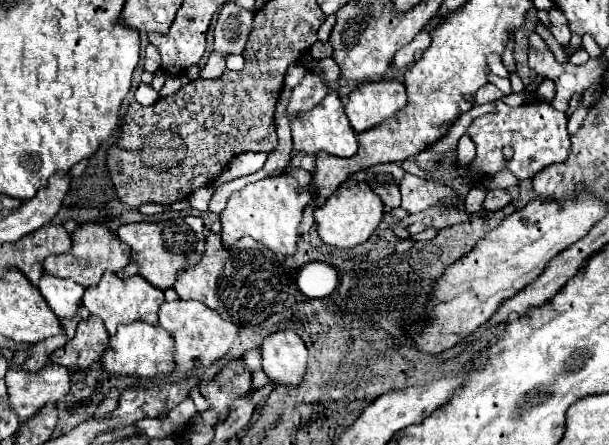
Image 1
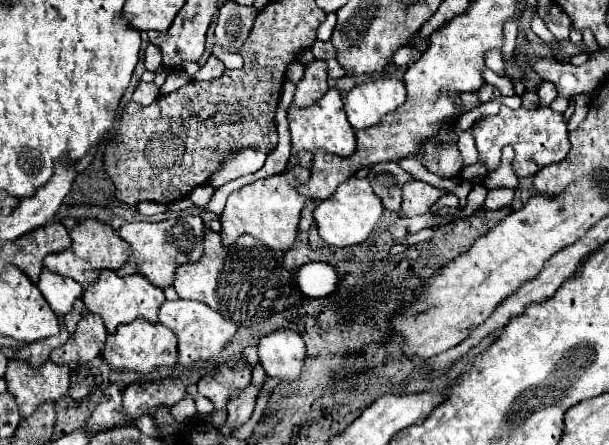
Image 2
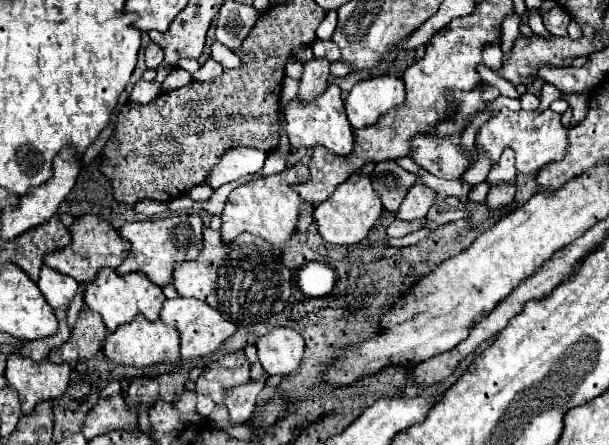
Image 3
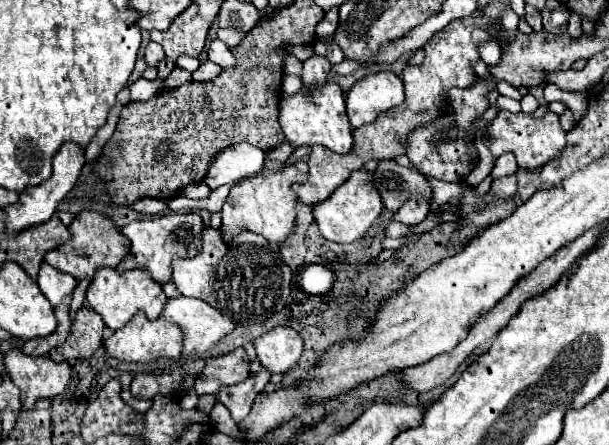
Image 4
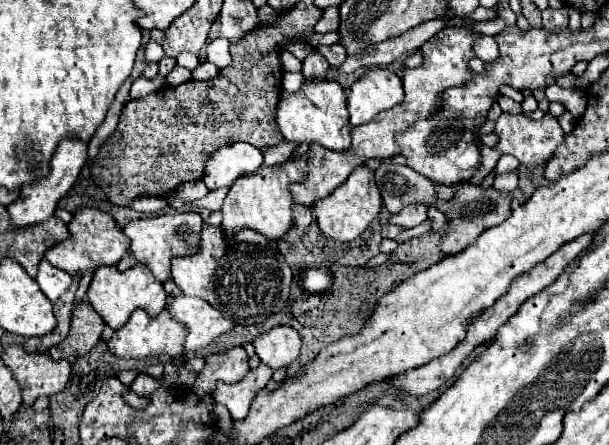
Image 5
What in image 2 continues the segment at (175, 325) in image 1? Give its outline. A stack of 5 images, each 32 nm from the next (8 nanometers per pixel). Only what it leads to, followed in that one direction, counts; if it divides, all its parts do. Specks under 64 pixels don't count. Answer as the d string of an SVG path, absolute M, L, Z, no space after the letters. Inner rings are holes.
M166 300L166 304L162 304L160 308L160 322L174 330L174 334L178 336L178 362L182 366L192 366L194 362L220 356L220 352L236 334L236 326L232 322L224 320L216 310L208 308L204 302L198 300Z

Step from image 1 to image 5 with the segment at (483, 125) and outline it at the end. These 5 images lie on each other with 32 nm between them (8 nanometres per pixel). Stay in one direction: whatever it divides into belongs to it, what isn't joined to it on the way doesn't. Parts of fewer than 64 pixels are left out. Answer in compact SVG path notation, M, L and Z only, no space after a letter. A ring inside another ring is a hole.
M502 114L496 120L494 132L500 136L496 150L502 154L516 156L522 162L522 166L536 166L536 164L548 162L556 152L556 148L564 142L564 132L558 126L558 120L550 114L540 120L530 120L524 114Z

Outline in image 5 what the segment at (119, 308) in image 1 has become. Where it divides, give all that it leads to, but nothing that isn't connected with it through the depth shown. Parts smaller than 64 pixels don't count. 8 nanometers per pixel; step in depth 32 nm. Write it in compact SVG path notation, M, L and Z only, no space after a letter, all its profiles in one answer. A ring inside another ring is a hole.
M138 264L126 272L118 272L116 266L100 266L94 272L94 278L88 288L88 300L92 308L102 316L102 320L112 328L118 330L126 324L126 320L132 316L136 308L144 308L150 316L158 316L166 304L168 304L168 294L164 292L162 282L158 282L150 268L144 264Z

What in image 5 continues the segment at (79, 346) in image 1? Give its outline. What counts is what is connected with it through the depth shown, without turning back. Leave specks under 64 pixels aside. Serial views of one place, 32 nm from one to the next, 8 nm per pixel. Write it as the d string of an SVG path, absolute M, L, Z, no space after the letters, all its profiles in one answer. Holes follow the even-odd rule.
M88 302L74 306L70 332L60 344L56 344L48 350L50 358L52 360L66 358L72 362L74 358L90 352L90 348L94 348L98 344L102 328L104 328L102 318L94 312L94 308Z

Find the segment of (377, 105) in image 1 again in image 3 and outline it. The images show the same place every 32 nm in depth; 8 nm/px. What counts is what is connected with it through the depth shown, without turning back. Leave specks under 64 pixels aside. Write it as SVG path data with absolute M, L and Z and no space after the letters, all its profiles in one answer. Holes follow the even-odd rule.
M392 74L360 80L346 98L346 114L354 128L376 124L382 114L404 102L404 82Z

